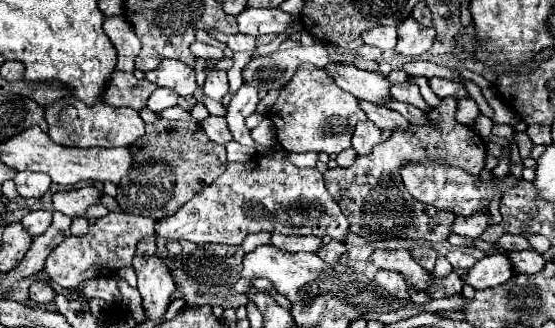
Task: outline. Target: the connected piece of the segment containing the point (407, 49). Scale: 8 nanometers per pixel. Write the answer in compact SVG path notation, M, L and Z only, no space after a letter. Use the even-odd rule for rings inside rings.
M411 17L405 19L399 27L397 27L399 39L397 39L397 47L395 51L399 55L405 57L419 57L425 51L429 51L429 47L433 45L435 39L435 29L433 27L425 27L417 21L413 21Z

